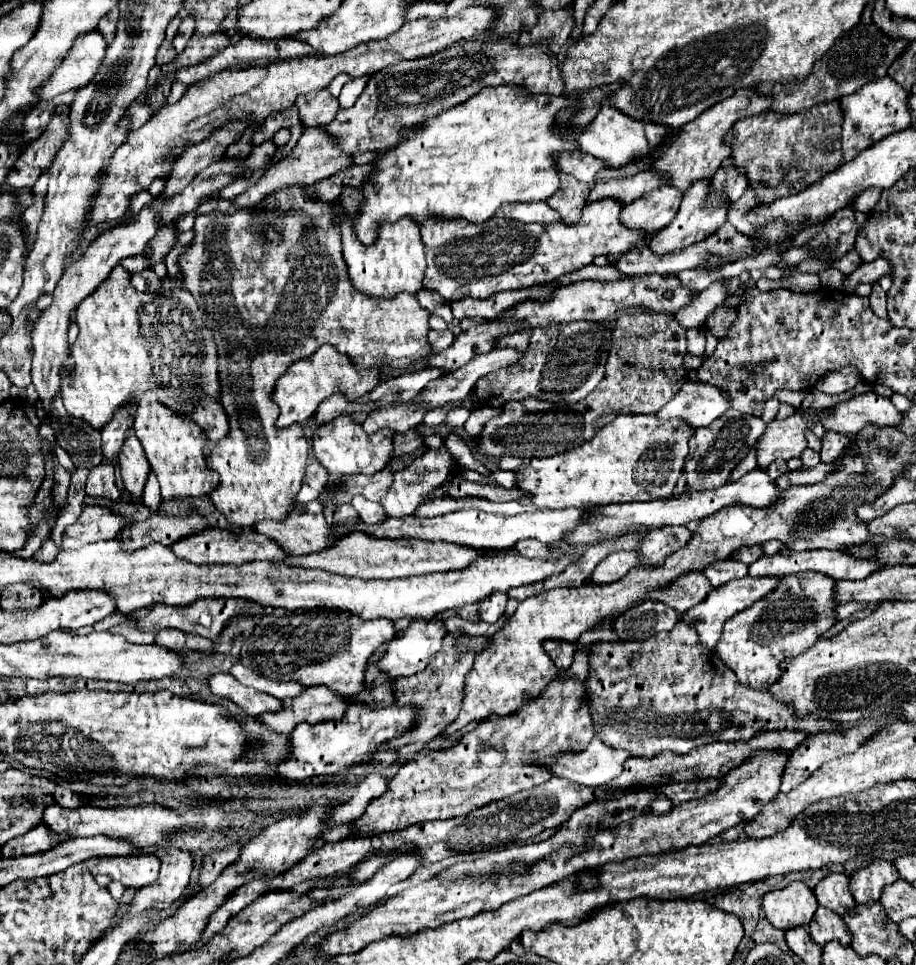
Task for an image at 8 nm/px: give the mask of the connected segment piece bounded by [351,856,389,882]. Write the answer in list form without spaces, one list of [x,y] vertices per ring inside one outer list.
[[[373,856],[373,858],[365,860],[361,866],[357,866],[357,870],[351,874],[351,878],[357,878],[359,882],[365,882],[365,880],[369,880],[387,860],[389,860],[389,858],[385,858],[385,856]]]

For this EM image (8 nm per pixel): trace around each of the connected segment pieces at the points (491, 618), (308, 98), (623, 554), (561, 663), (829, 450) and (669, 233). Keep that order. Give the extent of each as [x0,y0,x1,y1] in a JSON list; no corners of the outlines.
[[479,594,507,622],[295,90,339,126],[591,551,638,584],[543,640,575,670],[821,432,851,462],[647,180,729,256]]

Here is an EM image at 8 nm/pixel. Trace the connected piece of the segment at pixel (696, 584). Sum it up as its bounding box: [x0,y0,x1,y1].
[649,572,713,612]

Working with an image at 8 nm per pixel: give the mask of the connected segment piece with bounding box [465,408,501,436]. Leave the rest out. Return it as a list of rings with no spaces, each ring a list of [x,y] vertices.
[[[479,408],[479,410],[473,410],[471,416],[469,416],[469,420],[467,420],[467,424],[465,424],[467,434],[469,434],[469,436],[479,436],[483,424],[485,424],[487,420],[491,420],[493,416],[497,416],[497,414],[501,414],[499,408]]]

